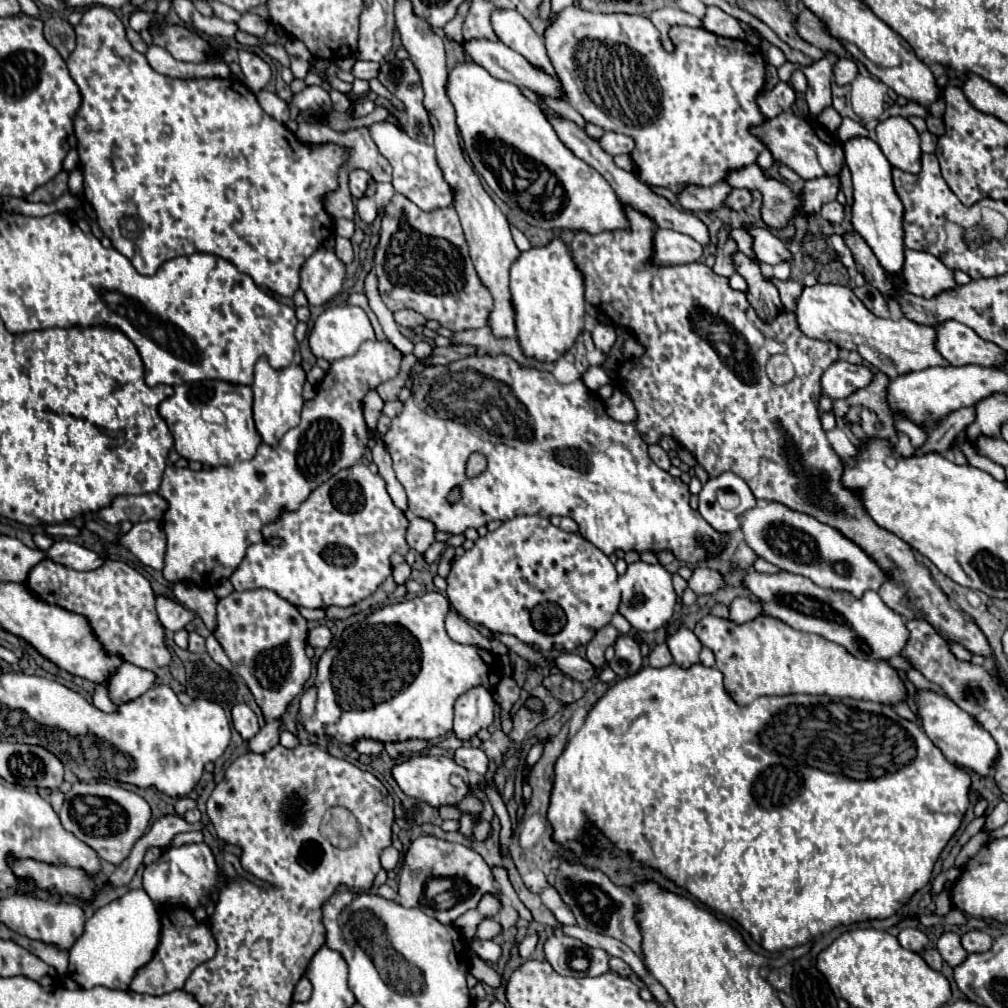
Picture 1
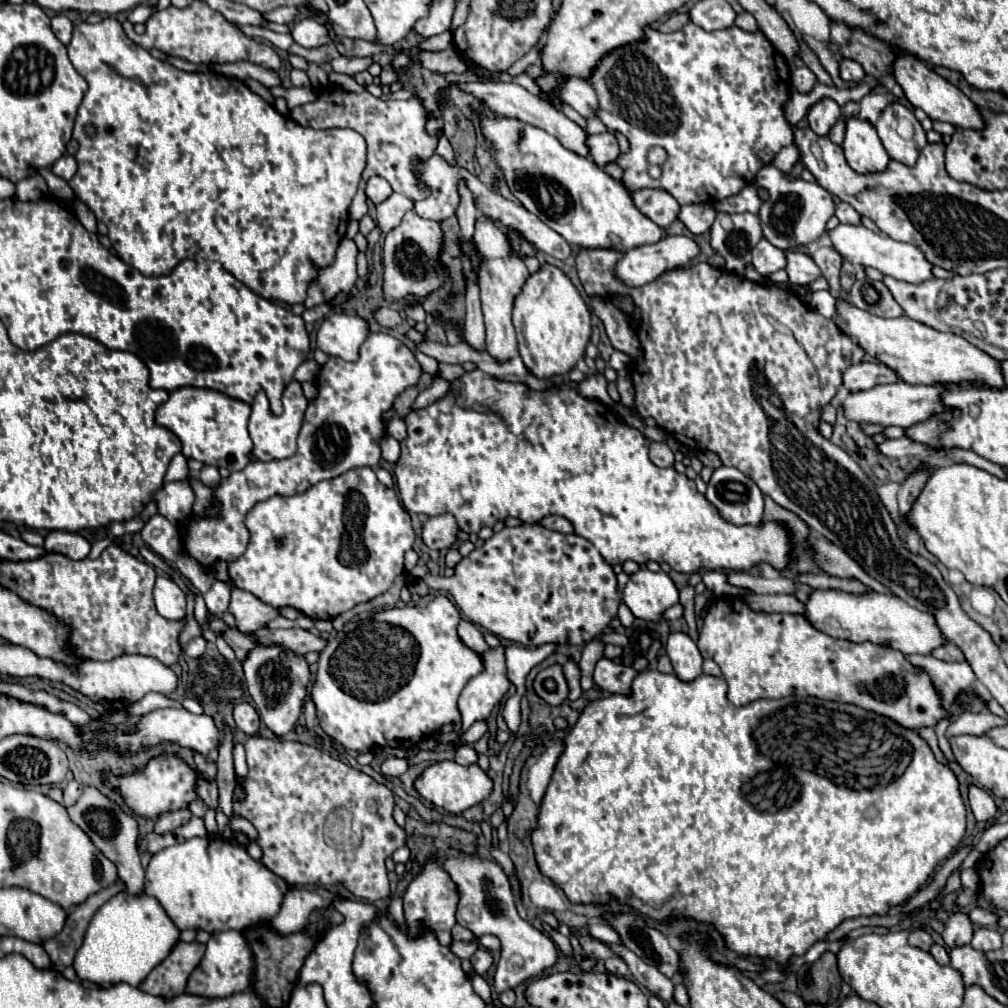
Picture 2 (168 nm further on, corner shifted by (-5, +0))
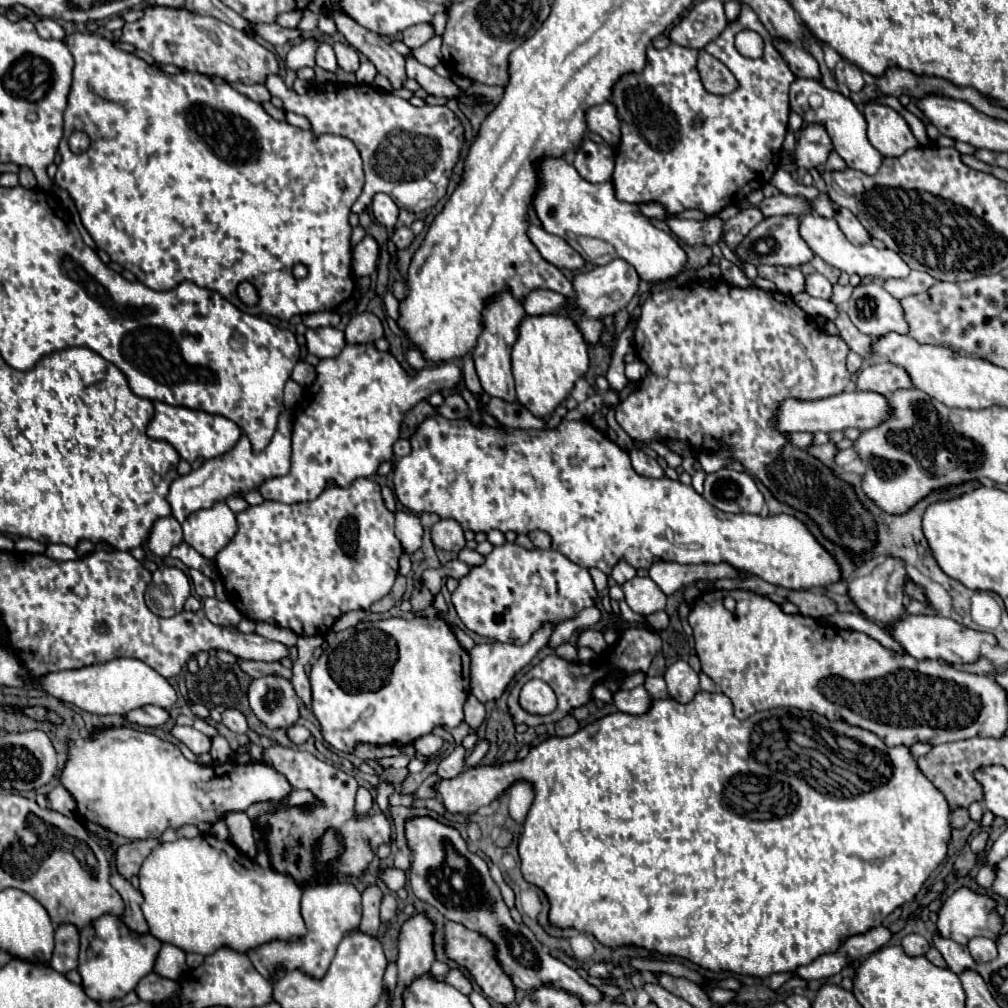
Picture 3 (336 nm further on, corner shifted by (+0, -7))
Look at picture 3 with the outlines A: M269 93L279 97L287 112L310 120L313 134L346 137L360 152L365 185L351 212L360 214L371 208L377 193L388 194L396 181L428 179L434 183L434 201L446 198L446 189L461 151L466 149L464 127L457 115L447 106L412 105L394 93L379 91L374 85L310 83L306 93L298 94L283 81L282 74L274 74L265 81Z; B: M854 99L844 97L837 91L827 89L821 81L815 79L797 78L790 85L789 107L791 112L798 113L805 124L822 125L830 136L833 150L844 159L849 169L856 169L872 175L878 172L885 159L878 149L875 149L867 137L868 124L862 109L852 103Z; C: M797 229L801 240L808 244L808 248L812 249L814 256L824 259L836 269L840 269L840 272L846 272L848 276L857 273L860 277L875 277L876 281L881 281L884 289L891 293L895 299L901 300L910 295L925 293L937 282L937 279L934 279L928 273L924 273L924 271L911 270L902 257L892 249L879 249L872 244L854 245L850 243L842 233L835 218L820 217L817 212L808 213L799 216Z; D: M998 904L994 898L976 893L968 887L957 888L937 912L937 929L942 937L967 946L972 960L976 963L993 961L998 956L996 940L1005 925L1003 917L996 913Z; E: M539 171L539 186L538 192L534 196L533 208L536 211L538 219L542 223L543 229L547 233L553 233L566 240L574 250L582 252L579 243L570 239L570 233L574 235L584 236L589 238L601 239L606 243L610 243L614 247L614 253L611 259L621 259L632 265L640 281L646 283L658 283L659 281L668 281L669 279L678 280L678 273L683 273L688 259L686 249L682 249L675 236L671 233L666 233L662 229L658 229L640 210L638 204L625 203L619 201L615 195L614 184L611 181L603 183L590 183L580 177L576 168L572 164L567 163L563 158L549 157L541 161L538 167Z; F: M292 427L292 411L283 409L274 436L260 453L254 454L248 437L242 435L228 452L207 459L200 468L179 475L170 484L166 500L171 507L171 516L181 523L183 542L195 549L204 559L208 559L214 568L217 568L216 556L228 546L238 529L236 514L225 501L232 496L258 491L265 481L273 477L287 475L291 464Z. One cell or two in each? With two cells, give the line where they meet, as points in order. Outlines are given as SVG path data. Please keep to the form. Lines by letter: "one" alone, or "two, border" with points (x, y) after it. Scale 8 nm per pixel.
A: one
B: one
C: two, border (911, 270), (906, 276), (885, 278), (881, 281)
D: two, border (995, 940), (985, 936), (974, 936), (967, 945)
E: one
F: two, border (224, 502), (219, 501), (207, 508), (196, 510), (181, 524)

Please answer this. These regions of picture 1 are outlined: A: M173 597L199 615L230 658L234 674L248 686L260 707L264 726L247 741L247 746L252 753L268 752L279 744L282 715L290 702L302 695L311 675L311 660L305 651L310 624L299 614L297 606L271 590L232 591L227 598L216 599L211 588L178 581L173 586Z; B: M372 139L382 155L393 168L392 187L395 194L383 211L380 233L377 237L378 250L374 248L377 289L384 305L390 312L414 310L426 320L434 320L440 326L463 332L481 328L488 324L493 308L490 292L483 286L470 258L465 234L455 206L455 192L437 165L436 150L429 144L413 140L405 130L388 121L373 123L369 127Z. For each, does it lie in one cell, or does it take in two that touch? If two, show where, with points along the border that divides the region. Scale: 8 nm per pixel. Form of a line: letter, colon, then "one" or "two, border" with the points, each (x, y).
A: two, border (218, 599), (216, 603), (216, 626), (213, 633)
B: two, border (395, 193), (401, 193), (424, 211), (432, 211), (439, 207), (452, 208)

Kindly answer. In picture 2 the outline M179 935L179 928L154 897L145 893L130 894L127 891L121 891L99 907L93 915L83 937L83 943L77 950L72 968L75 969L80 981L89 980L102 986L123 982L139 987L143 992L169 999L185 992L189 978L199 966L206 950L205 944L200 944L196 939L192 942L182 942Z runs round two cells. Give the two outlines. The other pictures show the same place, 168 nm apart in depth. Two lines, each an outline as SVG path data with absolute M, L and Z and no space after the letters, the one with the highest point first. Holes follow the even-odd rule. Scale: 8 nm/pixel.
M121 891L93 915L72 968L80 981L89 980L102 986L123 982L138 987L167 958L173 946L180 941L179 935L179 928L154 897Z
M177 941L167 958L161 961L139 984L143 992L157 997L171 998L185 992L189 978L203 959L205 944Z

